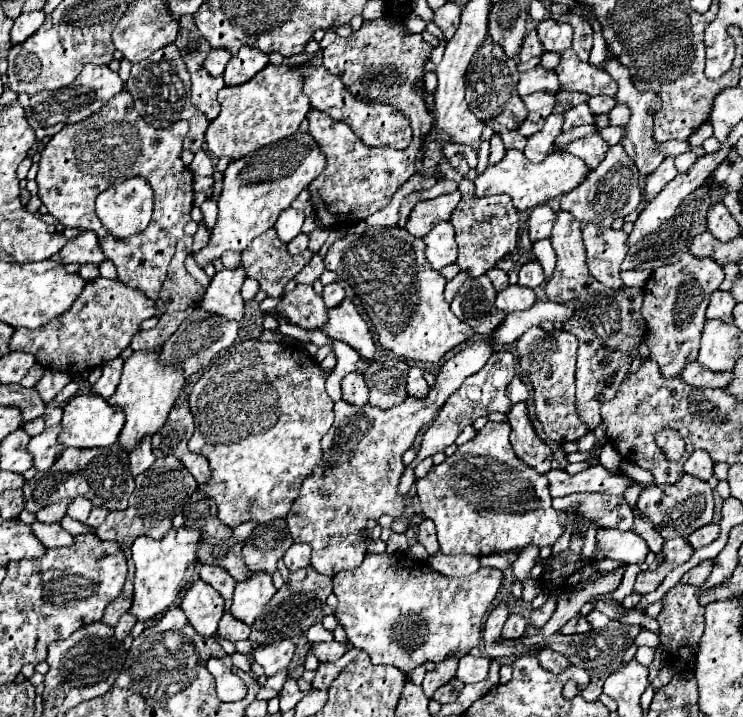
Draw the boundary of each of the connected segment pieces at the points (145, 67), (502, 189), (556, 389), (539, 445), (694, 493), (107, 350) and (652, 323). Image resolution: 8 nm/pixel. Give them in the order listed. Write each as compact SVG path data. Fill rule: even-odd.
M168 44L154 52L148 60L132 66L130 78L126 82L126 90L134 98L136 112L152 126L152 128L166 128L176 120L188 120L190 132L184 140L184 148L190 152L198 152L204 148L204 132L208 128L208 118L204 112L192 106L188 100L190 94L190 72L184 68L182 56L174 44Z
M506 150L504 158L498 164L488 164L486 170L478 176L476 184L476 196L492 196L492 194L508 194L514 202L514 208L518 212L526 212L528 208L536 208L538 204L544 204L560 194L570 192L582 180L588 176L588 166L566 152L550 152L542 162L532 164L526 160L526 156L520 150Z
M540 326L530 328L518 340L516 354L518 354L518 370L524 380L534 388L534 404L536 404L536 416L544 426L544 432L550 440L556 440L558 444L568 440L578 440L588 432L584 424L580 424L580 418L576 416L574 408L574 362L576 362L576 348L578 340L566 330L554 330L549 333Z
M518 402L510 412L508 412L508 422L512 426L512 436L510 442L514 446L516 456L524 460L528 466L536 468L536 472L548 472L550 462L552 462L552 450L546 442L542 442L532 426L532 420L528 416L526 402Z
M684 474L678 482L668 486L644 488L638 504L640 504L640 510L650 516L650 520L654 522L654 528L666 540L676 536L684 536L684 538L690 536L700 526L706 526L708 522L712 522L712 512L714 512L714 496L712 496L710 484L692 474Z
M98 276L84 284L70 310L50 320L38 332L18 328L10 340L10 348L30 352L44 368L56 368L70 376L78 376L84 370L104 366L106 362L118 358L122 350L130 346L130 340L140 332L140 322L156 314L156 302L144 296L144 292L124 286L120 280Z
M686 252L680 262L656 268L644 284L642 316L648 324L650 358L658 362L664 376L678 376L688 360L696 360L700 334L706 322L706 306L712 292L724 282L724 268L712 258L698 258Z

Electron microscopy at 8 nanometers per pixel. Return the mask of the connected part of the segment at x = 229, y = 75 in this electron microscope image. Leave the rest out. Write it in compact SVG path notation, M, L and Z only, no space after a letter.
M244 46L226 64L224 84L226 86L240 86L240 84L248 82L256 72L260 72L266 64L268 64L268 54L258 52L256 48Z

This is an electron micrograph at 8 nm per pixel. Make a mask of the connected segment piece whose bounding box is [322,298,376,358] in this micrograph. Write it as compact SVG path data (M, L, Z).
M344 298L336 308L328 310L328 322L322 326L322 332L334 340L346 342L358 354L374 358L376 342L372 330L350 298Z

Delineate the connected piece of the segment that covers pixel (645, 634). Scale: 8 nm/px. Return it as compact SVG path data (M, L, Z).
M642 628L640 630L640 634L636 636L636 640L634 640L634 644L636 646L652 646L652 648L658 648L660 646L660 640L658 640L658 636L654 634L654 632L650 632L650 630L646 630L646 628Z

